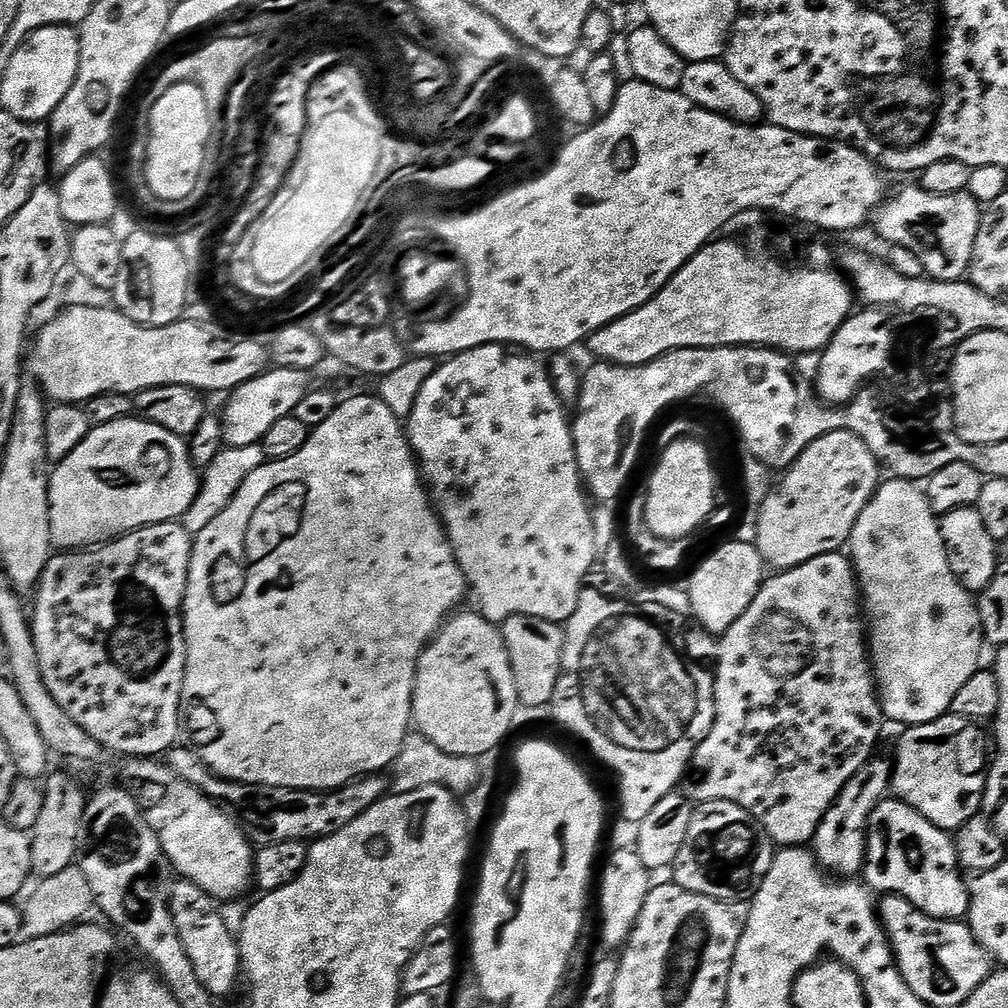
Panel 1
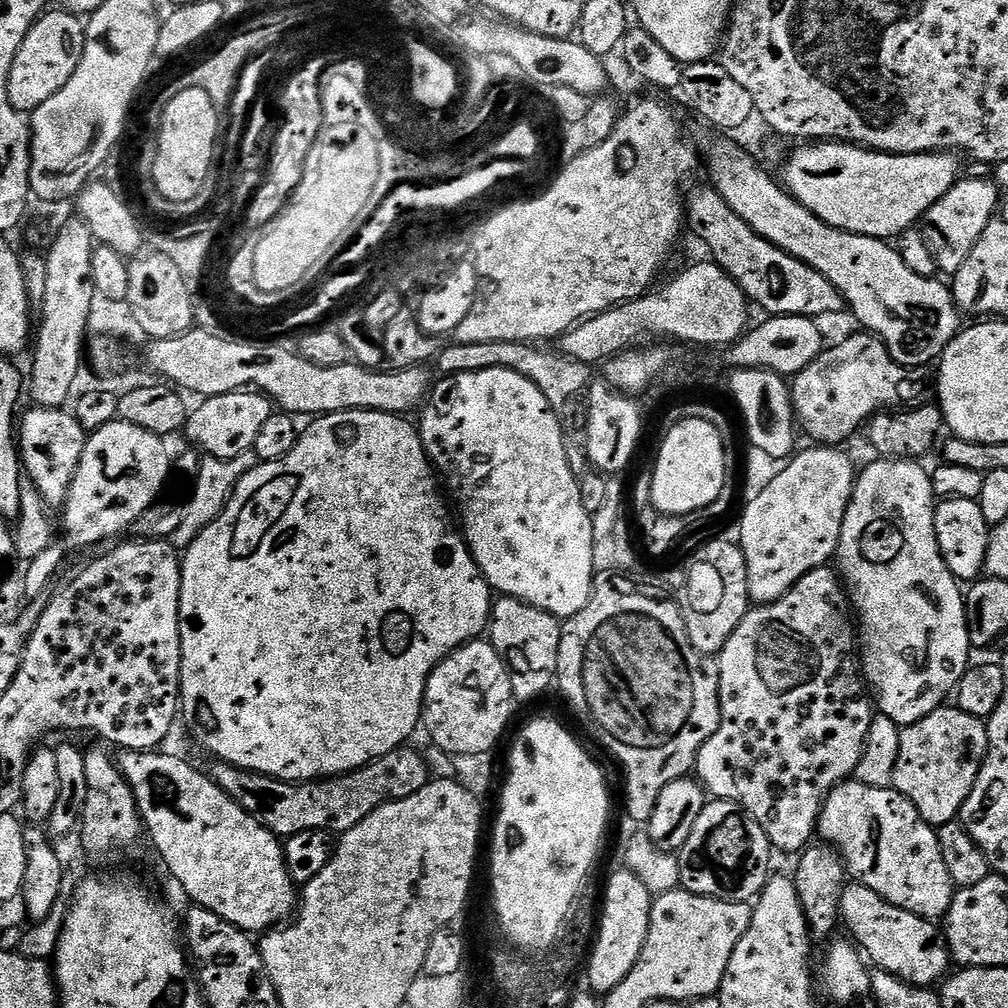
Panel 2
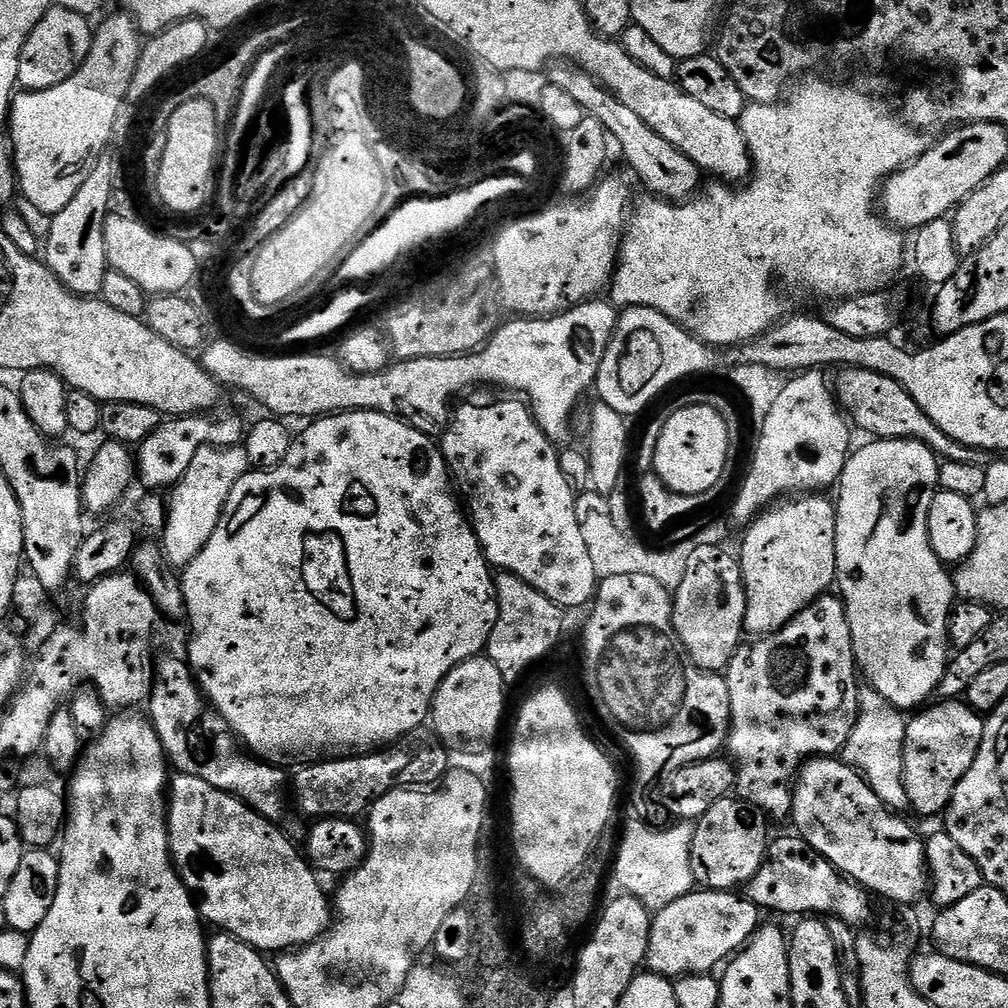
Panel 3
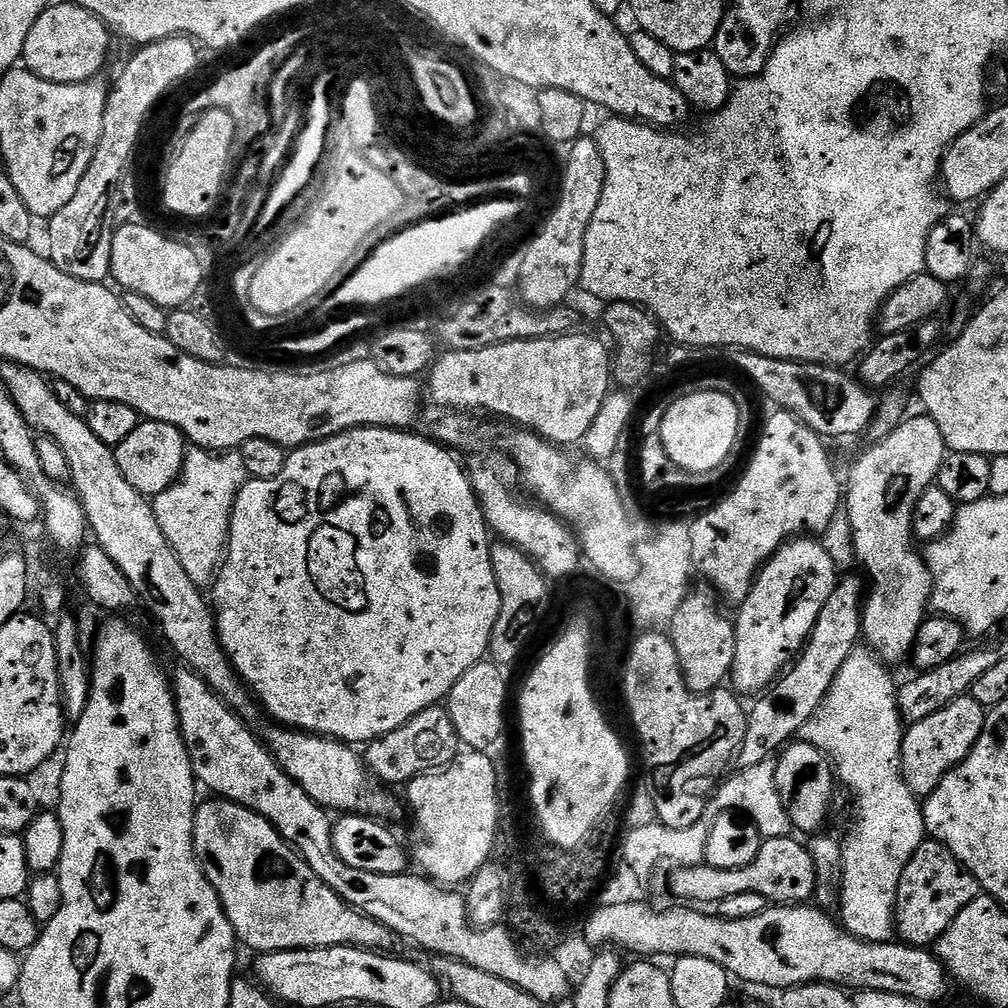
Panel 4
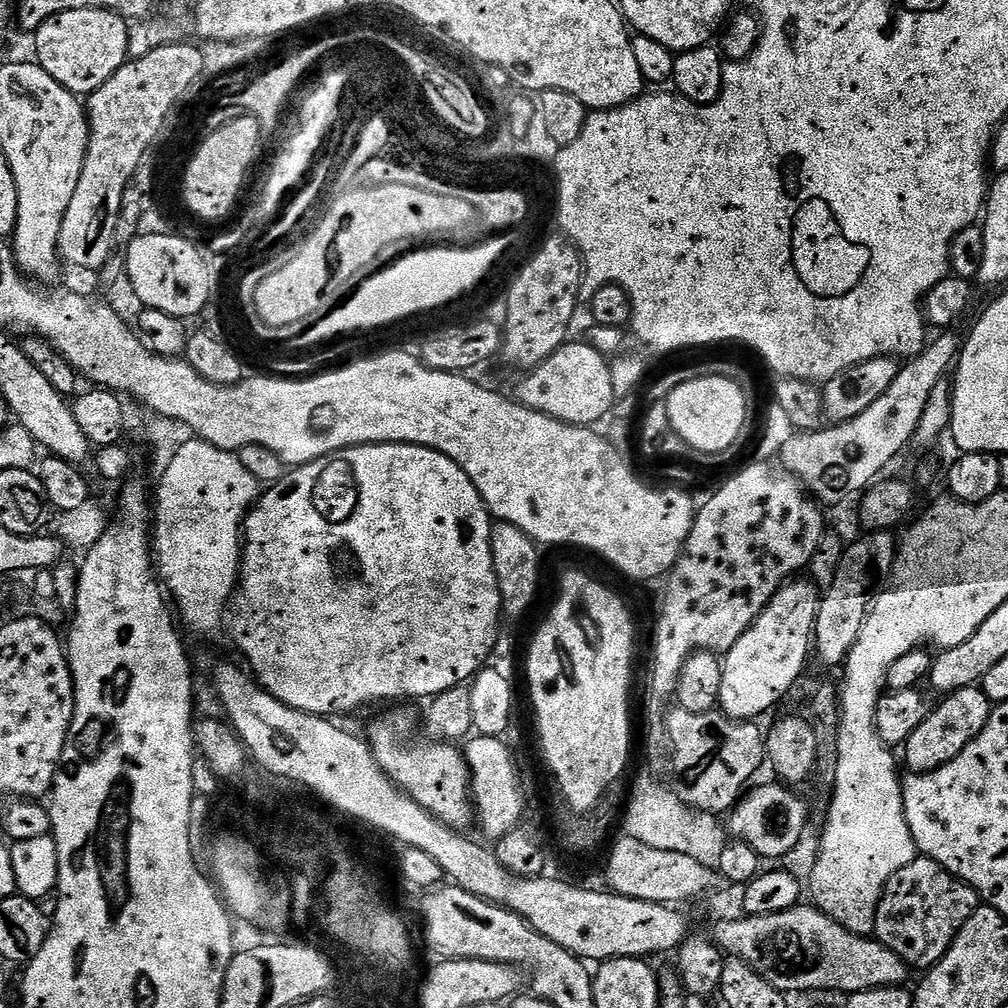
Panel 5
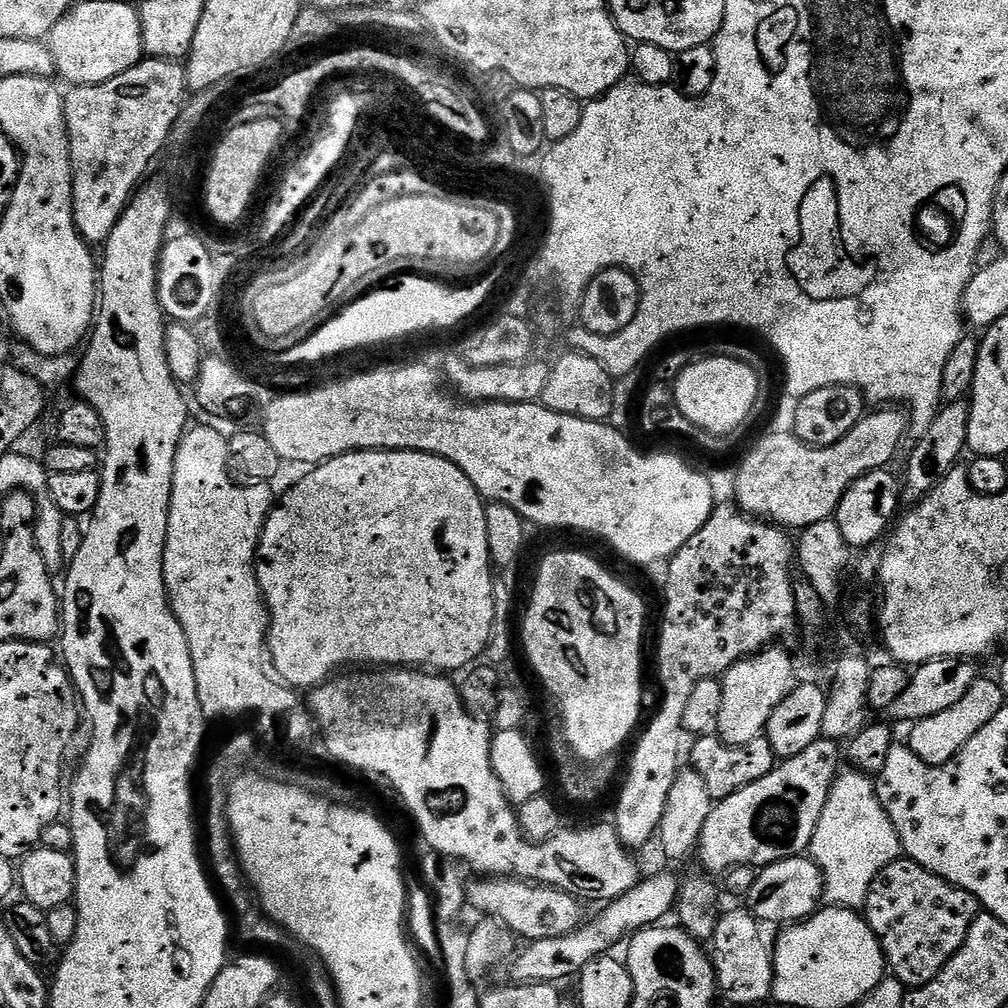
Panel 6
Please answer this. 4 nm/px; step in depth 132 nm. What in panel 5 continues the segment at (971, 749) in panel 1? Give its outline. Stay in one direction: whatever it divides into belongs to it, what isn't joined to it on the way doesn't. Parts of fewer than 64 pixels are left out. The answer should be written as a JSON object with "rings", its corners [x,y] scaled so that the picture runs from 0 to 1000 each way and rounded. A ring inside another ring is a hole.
{"rings":[[[972,681],[955,683],[938,689],[934,694],[937,695],[926,701],[919,716],[915,716],[915,720],[911,720],[907,728],[903,728],[901,737],[896,739],[897,754],[902,758],[905,766],[926,766],[938,760],[938,756],[950,752],[950,748],[958,744],[960,737],[970,732],[986,701],[984,695],[978,692],[975,682]]]}

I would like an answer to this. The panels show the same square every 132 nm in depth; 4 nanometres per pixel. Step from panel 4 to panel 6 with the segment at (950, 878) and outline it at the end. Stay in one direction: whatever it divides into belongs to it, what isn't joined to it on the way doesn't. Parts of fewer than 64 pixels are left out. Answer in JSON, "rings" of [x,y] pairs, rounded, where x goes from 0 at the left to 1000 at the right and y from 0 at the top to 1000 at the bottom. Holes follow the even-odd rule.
{"rings":[[[900,851],[883,855],[883,859],[879,859],[879,863],[875,863],[871,871],[867,871],[855,902],[857,912],[873,933],[880,963],[889,967],[886,968],[888,975],[897,977],[901,982],[914,980],[931,970],[942,950],[950,946],[954,935],[958,935],[958,927],[962,927],[962,919],[973,905],[972,896],[966,891],[966,887],[938,875]]]}

